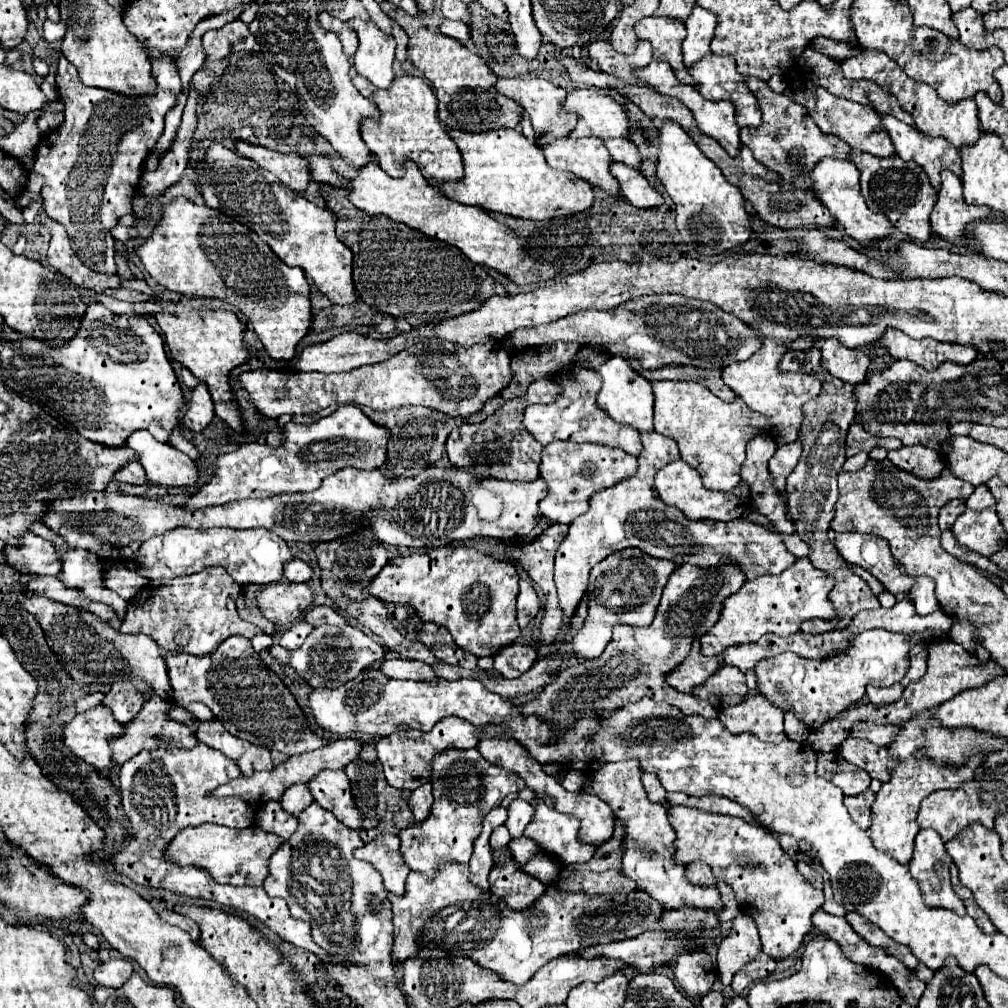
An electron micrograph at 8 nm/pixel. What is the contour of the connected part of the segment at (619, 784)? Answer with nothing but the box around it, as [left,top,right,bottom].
[582,759,722,915]

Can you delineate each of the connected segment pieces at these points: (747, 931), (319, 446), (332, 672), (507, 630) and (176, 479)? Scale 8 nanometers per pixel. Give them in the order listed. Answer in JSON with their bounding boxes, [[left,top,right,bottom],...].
[[718,913,762,985],[182,405,388,509],[268,625,384,689],[344,547,520,657],[126,431,198,487]]

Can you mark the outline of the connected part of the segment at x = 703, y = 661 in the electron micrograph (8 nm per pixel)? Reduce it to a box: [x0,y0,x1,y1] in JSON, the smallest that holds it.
[666,639,722,693]

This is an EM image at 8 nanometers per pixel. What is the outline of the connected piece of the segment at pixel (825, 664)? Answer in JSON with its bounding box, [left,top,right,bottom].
[758,629,924,727]

